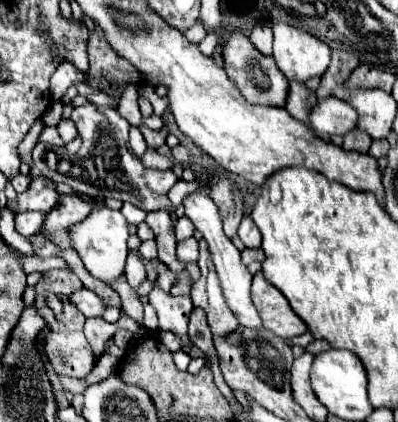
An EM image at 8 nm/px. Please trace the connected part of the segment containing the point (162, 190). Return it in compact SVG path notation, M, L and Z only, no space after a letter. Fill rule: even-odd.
M145 170L145 182L149 184L151 190L155 190L157 194L167 194L169 188L173 184L179 182L175 172L157 172L157 170Z

